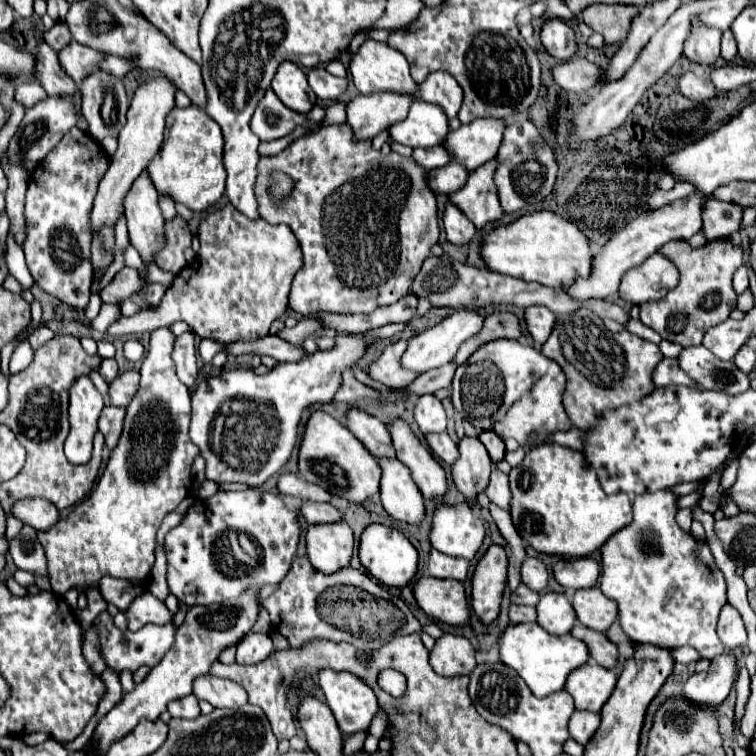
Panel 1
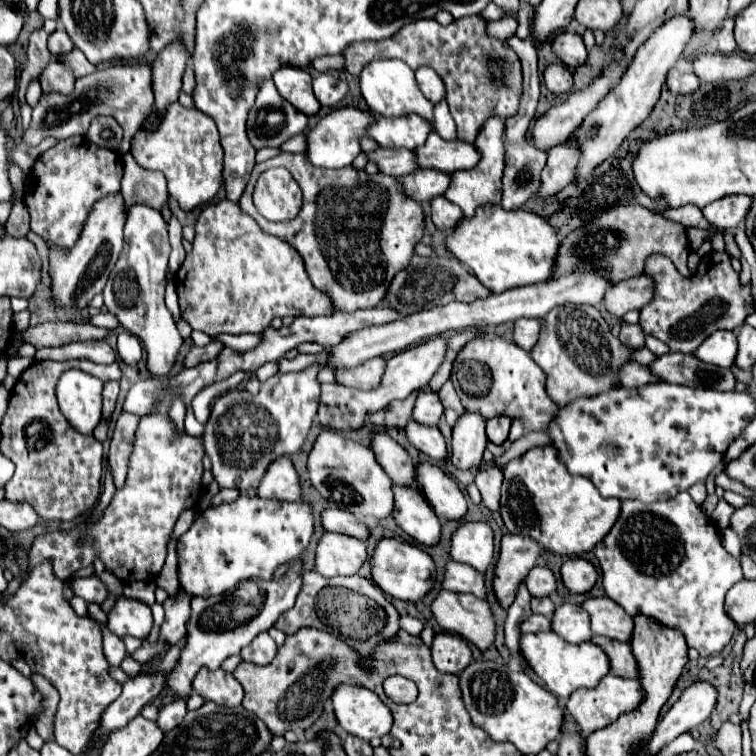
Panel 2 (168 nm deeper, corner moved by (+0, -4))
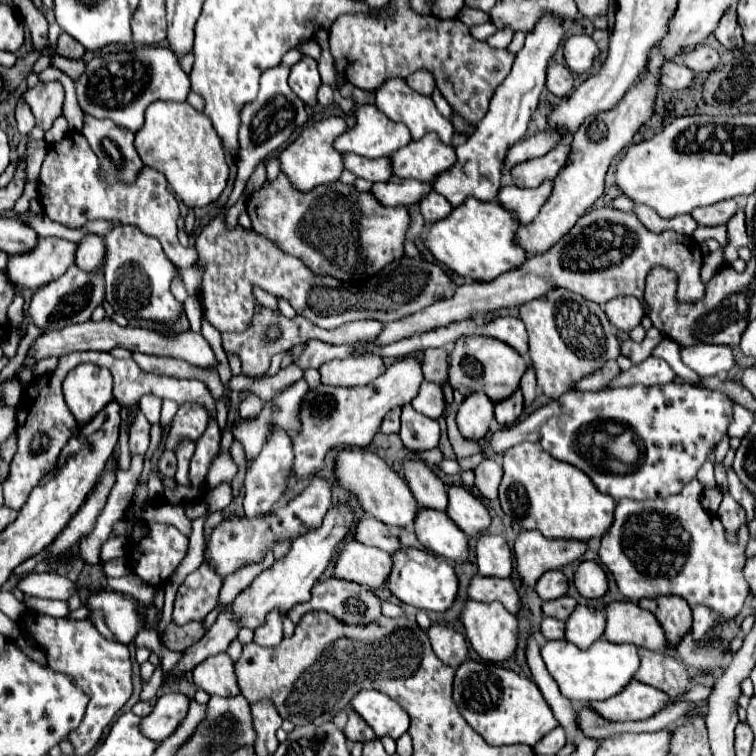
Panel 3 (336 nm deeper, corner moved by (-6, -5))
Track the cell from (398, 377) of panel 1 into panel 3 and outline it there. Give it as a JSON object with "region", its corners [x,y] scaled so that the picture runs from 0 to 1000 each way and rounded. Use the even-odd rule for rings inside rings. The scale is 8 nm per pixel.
{"region":[[[499,468],[438,476],[422,487],[425,505],[435,511],[483,511],[507,492],[509,492],[509,481]]]}

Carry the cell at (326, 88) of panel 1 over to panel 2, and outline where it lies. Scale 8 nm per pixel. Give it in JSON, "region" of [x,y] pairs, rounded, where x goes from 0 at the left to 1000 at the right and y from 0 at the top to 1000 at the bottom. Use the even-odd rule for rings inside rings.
{"region":[[[422,97],[414,104],[414,120],[427,142],[440,142],[459,128],[462,112],[451,107],[443,97]]]}

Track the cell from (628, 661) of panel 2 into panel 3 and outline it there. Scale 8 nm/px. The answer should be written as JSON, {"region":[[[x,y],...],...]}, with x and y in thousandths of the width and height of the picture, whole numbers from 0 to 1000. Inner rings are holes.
{"region":[[[848,857],[848,886],[843,886],[840,899],[872,910],[888,923],[896,923],[917,902],[917,894],[903,881],[903,876],[898,876],[888,865],[858,862]]]}

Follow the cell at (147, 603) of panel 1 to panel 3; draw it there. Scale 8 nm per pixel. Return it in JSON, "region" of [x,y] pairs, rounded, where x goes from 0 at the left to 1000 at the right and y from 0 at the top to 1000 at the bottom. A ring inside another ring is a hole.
{"region":[[[134,780],[115,791],[112,802],[118,804],[118,820],[142,847],[155,847],[163,852],[176,849],[181,836],[189,831],[189,820],[176,791]]]}

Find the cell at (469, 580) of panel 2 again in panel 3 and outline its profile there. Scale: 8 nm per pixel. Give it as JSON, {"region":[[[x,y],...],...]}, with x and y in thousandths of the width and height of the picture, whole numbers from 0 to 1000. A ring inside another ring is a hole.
{"region":[[[634,759],[623,767],[620,791],[631,796],[663,796],[676,812],[687,812],[689,788],[676,765],[636,765]]]}

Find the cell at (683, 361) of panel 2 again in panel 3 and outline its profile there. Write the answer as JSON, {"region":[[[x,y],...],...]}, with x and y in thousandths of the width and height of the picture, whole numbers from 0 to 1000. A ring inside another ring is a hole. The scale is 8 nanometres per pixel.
{"region":[[[858,471],[853,479],[835,484],[832,489],[821,492],[816,500],[811,500],[803,513],[816,513],[816,511],[837,511],[837,508],[851,508],[851,511],[866,511],[866,508],[885,508],[890,505],[893,492],[882,484],[880,476]]]}

